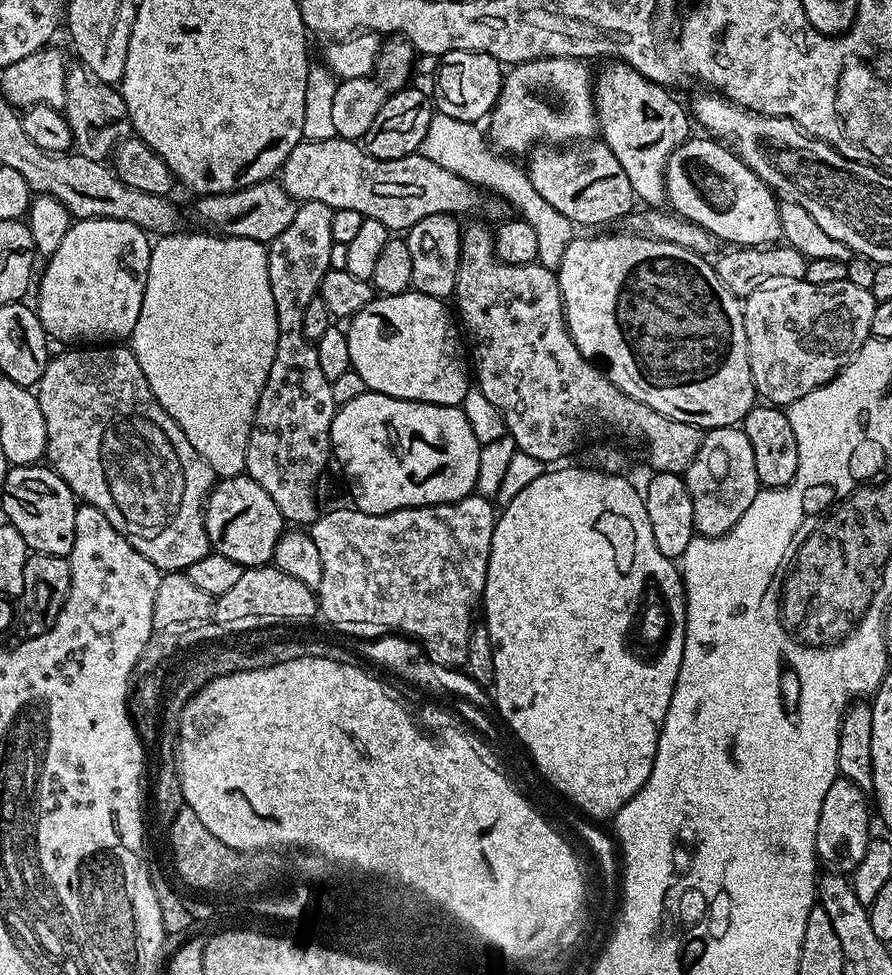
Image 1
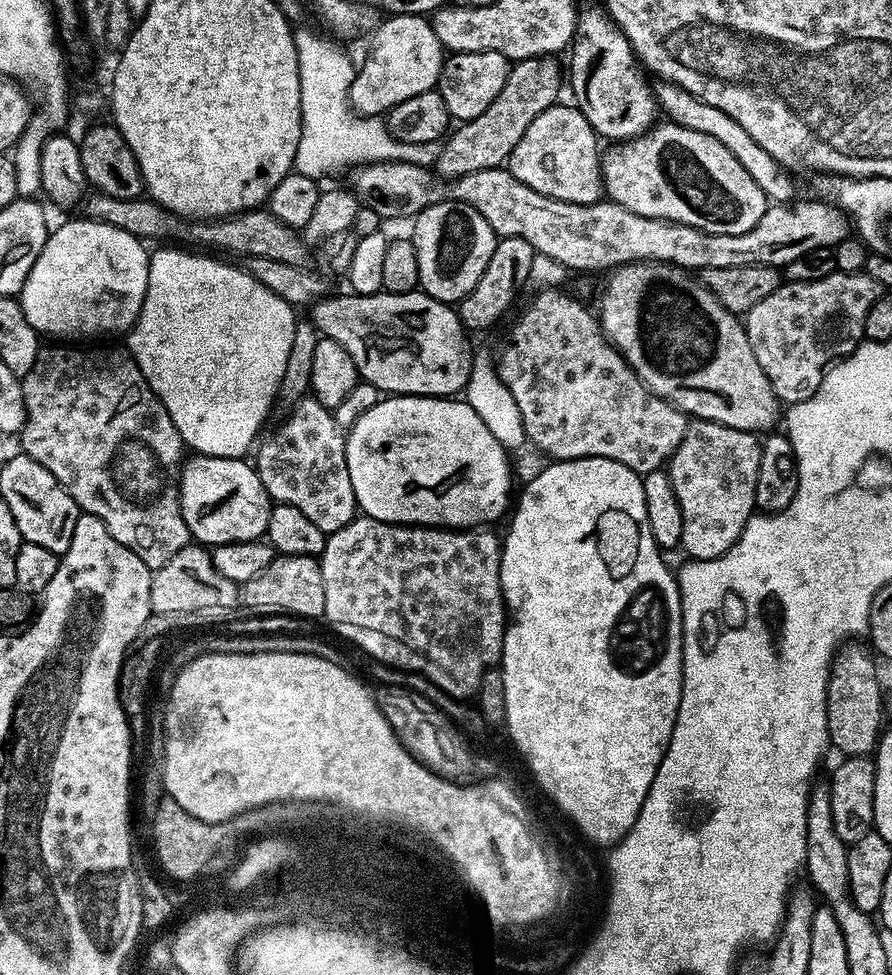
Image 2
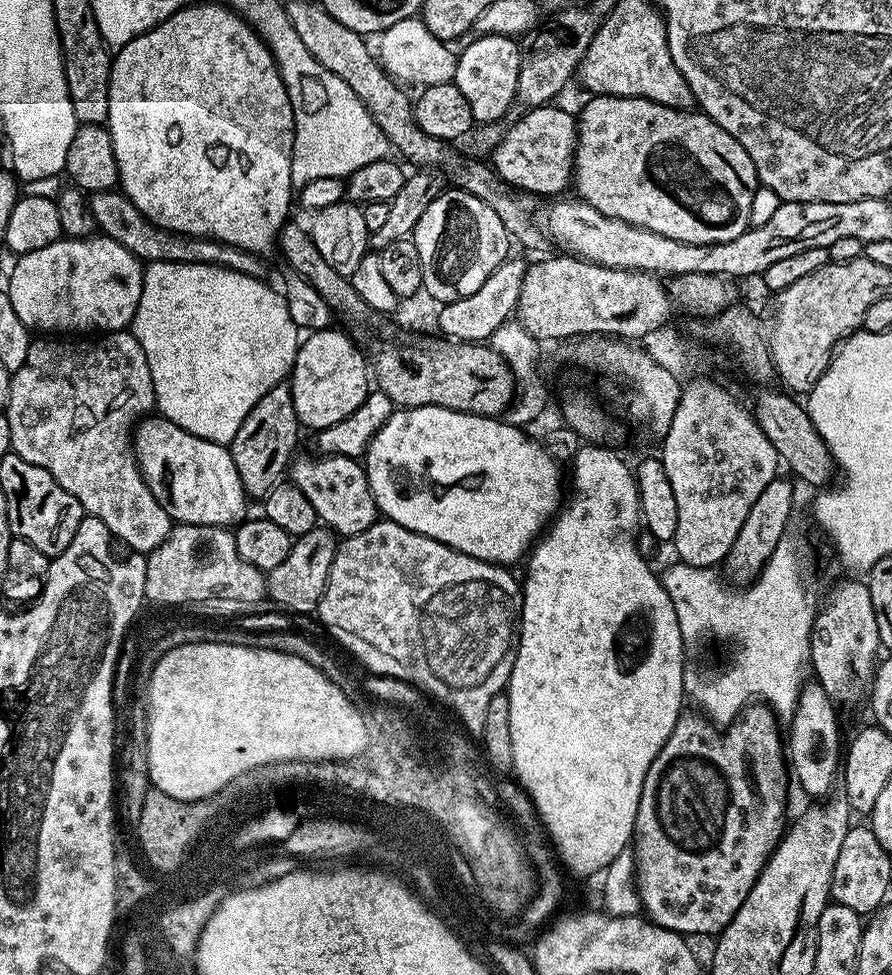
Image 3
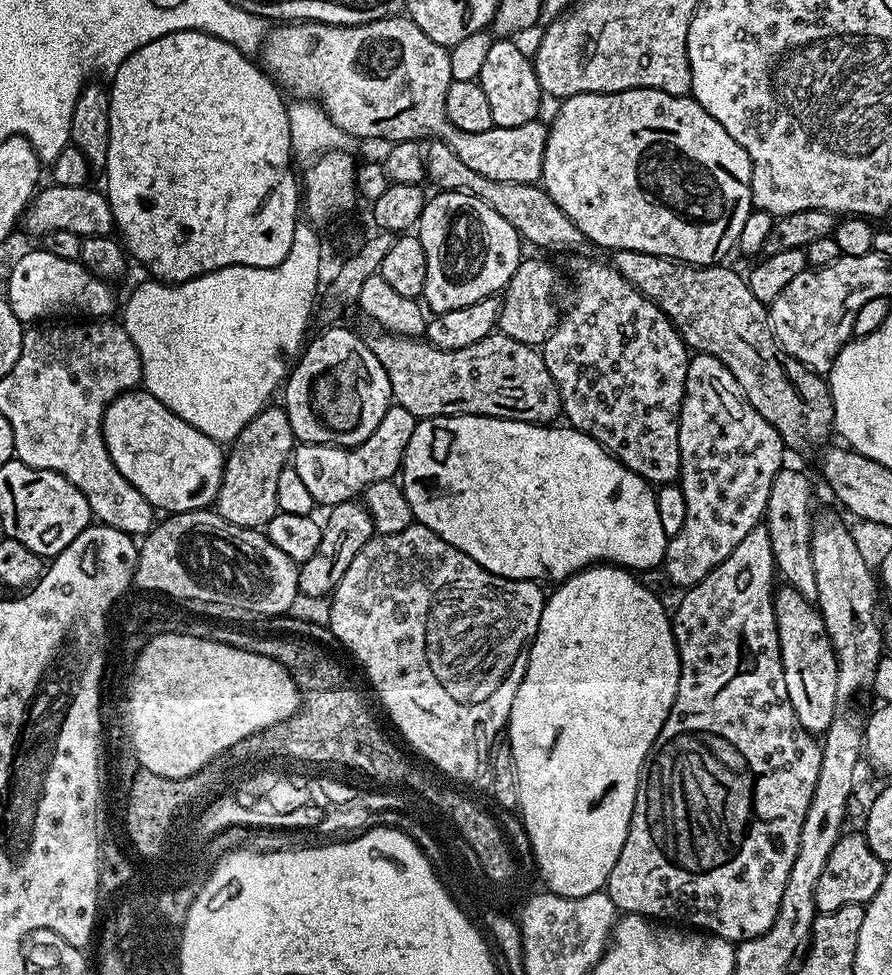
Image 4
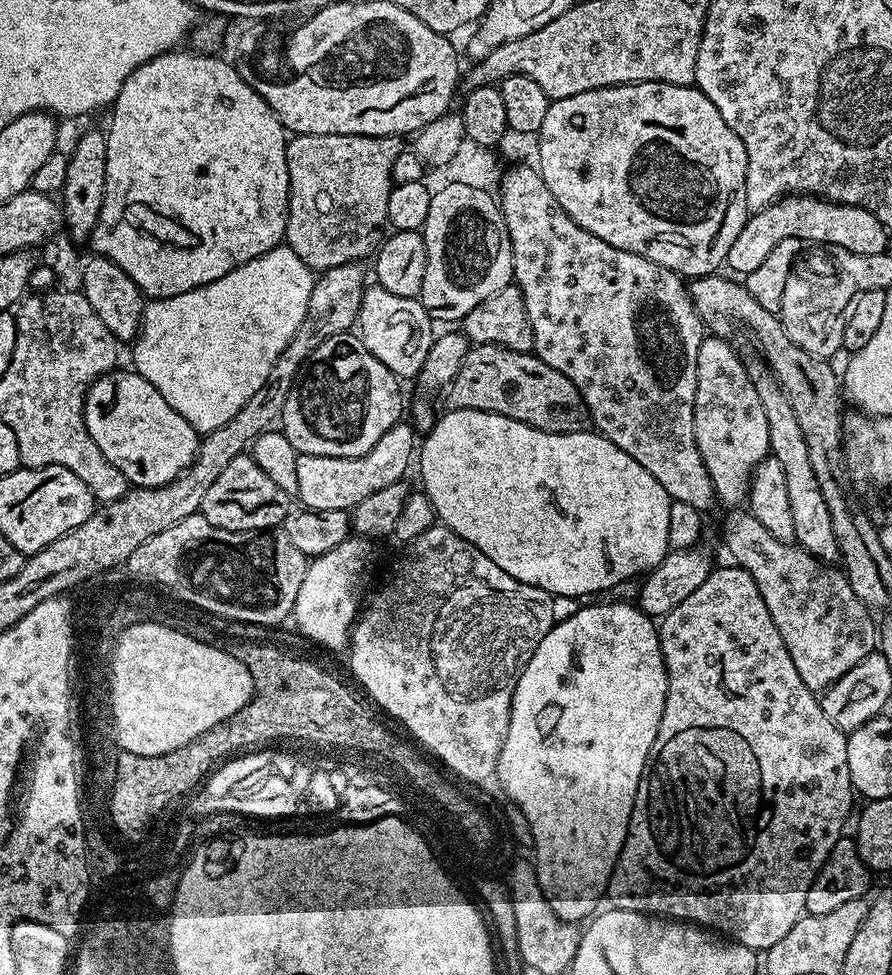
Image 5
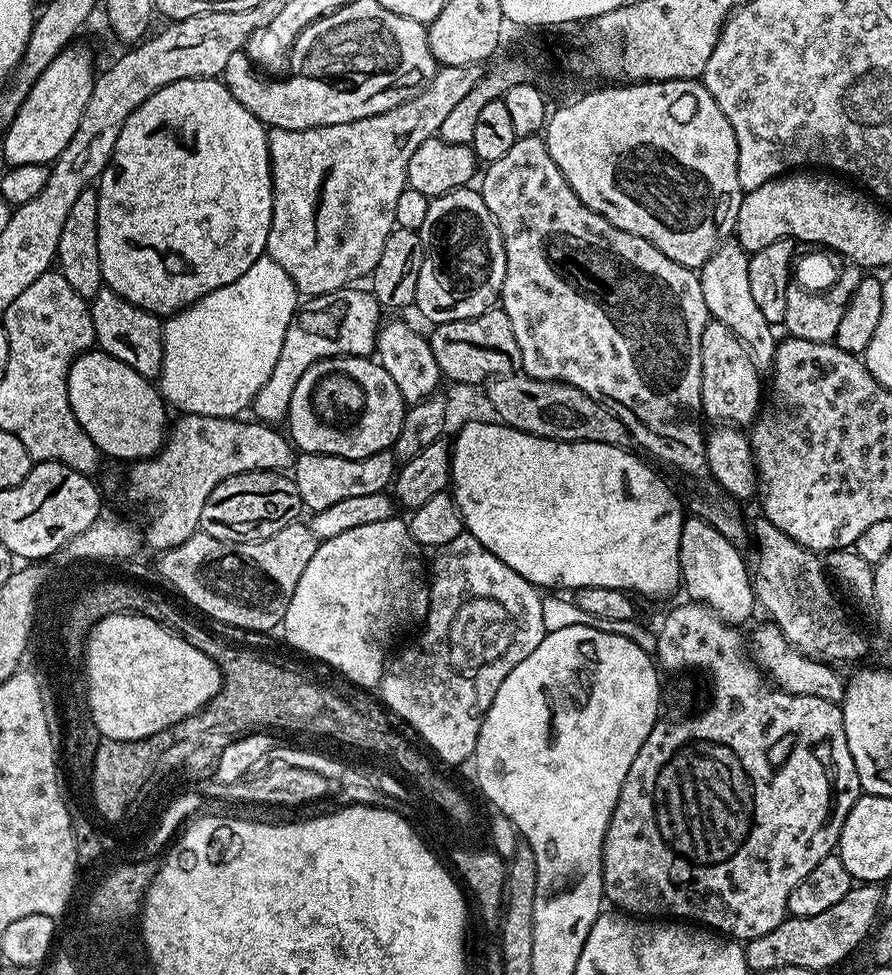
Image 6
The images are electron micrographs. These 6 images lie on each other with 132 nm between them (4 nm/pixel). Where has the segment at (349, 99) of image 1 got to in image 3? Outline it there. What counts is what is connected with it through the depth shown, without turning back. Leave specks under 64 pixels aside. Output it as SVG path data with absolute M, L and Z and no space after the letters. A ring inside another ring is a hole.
M413 18L394 22L394 26L390 26L385 32L379 33L378 40L380 40L380 52L378 48L380 67L401 85L420 84L419 86L429 88L435 84L451 84L455 81L457 53L448 49L451 47L442 46L442 41L434 34L430 34L430 30L424 25L423 19Z

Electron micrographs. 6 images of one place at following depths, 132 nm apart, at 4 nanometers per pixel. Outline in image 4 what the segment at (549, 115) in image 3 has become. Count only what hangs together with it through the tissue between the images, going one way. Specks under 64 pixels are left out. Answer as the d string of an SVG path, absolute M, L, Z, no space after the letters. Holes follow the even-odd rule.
M401 14L365 24L281 23L264 37L262 64L285 93L293 92L293 97L319 104L334 126L348 133L349 137L399 142L419 141L420 136L428 136L448 144L450 150L458 154L459 160L470 166L470 170L482 174L482 178L494 178L494 182L537 183L542 177L549 125L534 119L526 122L526 126L494 126L478 134L458 130L458 126L446 118L446 90L450 90L453 81L448 53L445 45L434 42L434 38L426 38L416 23Z

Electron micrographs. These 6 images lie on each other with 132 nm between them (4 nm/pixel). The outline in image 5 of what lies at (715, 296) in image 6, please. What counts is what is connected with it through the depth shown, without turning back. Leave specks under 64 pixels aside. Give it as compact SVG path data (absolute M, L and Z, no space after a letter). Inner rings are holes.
M749 363L747 369L748 377L756 383L758 399L762 401L762 410L766 410L766 426L770 430L768 451L771 456L778 458L778 462L786 474L790 514L794 517L795 543L805 548L811 556L817 556L819 560L832 562L833 559L835 561L839 557L840 551L838 542L834 538L834 526L830 523L830 510L826 510L826 502L822 498L818 478L814 478L814 470L810 467L810 452L806 450L806 440L802 438L802 428L798 426L798 418L794 418L790 398L786 398L782 386L769 372L767 364Z

